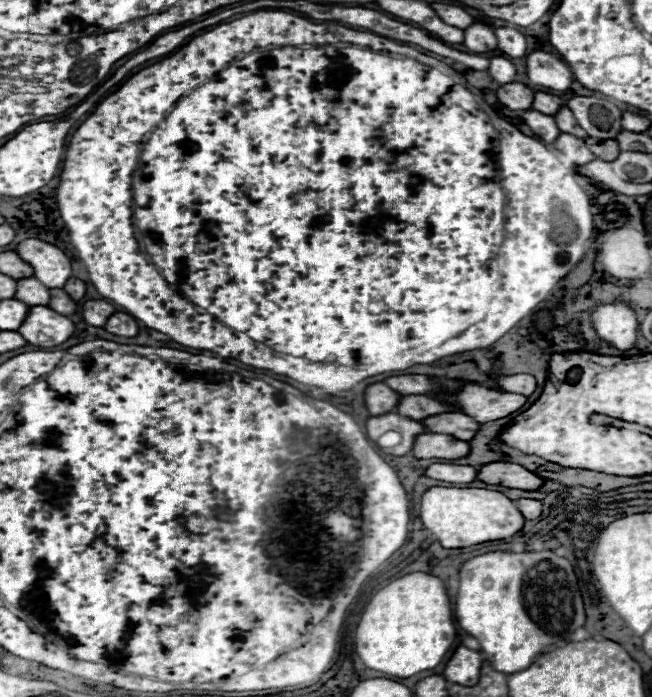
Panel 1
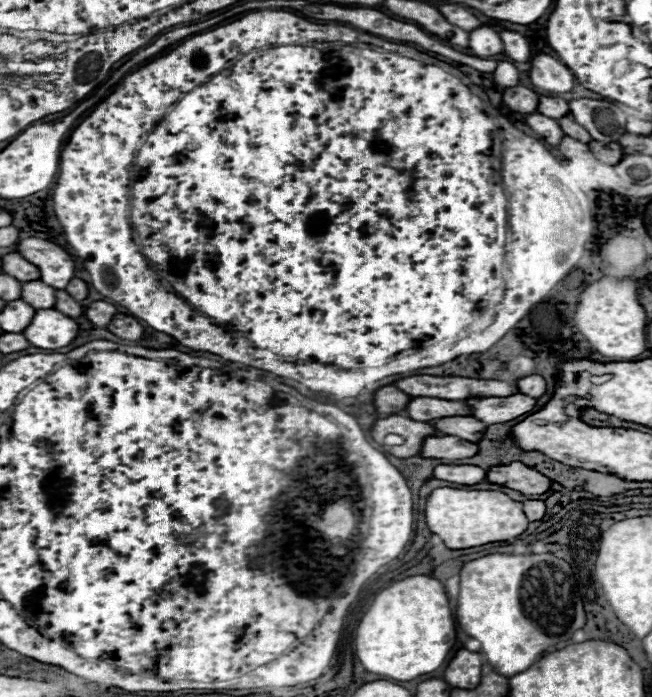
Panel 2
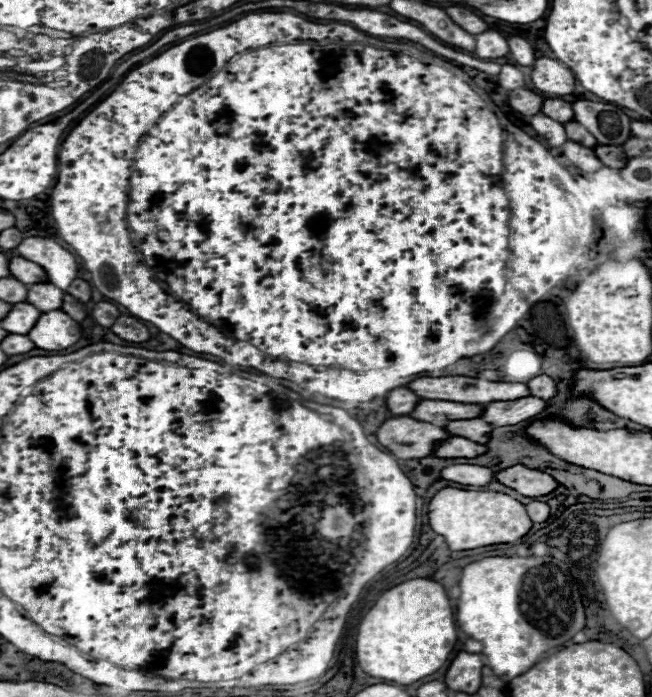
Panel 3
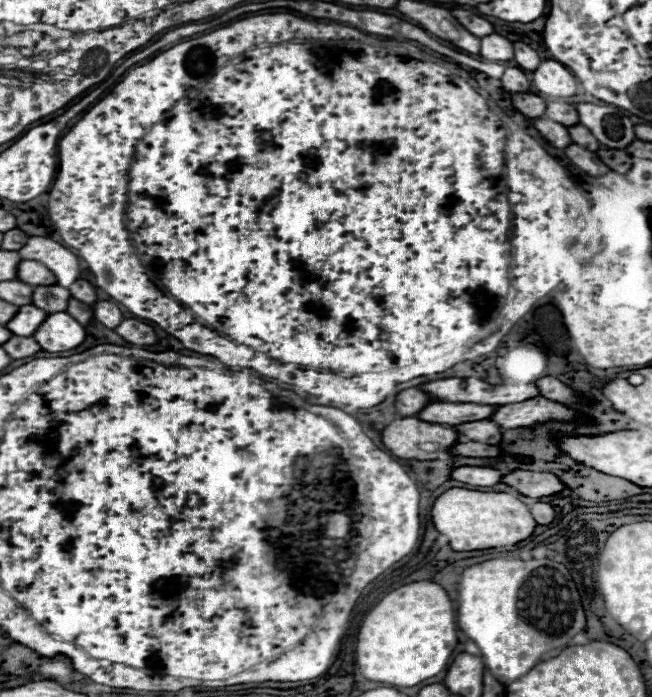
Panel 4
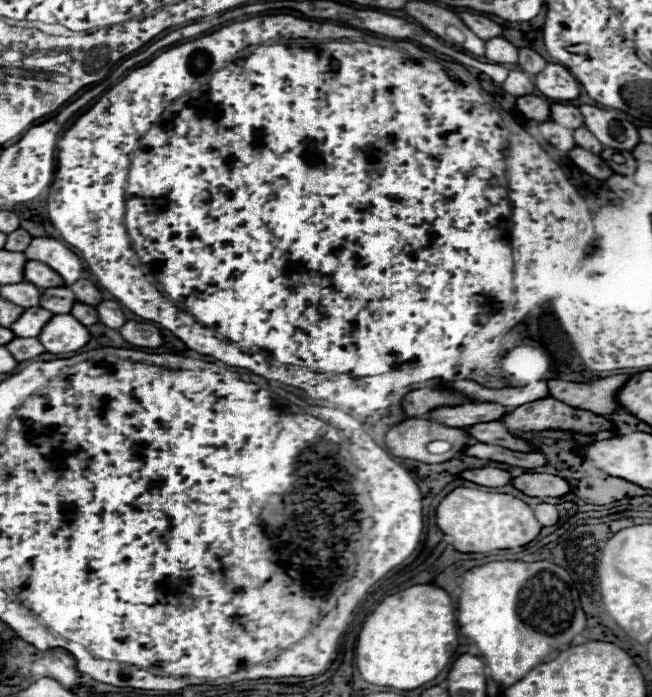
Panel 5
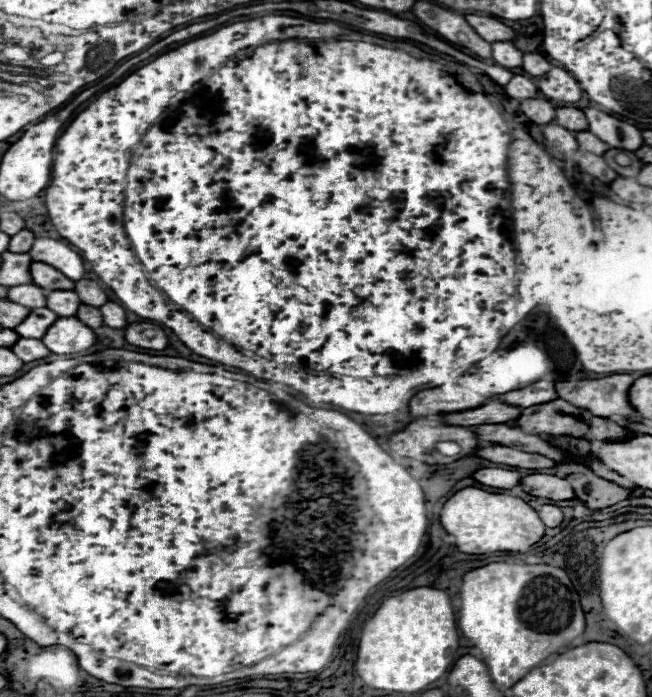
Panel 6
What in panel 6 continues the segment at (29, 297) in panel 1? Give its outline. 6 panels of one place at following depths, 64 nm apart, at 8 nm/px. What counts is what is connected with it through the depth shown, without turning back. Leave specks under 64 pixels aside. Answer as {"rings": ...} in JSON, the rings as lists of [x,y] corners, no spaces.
{"rings":[[[54,290],[54,292],[48,292],[48,304],[46,304],[46,308],[56,312],[58,316],[76,316],[78,306],[80,306],[80,298],[72,290]]]}

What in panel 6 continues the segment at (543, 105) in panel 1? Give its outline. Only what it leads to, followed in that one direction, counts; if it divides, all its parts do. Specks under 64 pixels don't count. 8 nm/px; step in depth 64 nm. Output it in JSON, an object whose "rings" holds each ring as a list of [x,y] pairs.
{"rings":[[[558,108],[556,110],[556,124],[564,126],[566,130],[572,130],[572,132],[588,130],[588,122],[584,118],[584,112],[578,108]]]}

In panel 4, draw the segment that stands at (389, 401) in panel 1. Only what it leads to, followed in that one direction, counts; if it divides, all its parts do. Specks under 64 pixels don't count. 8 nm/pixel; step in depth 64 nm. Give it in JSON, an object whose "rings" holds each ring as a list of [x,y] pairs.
{"rings":[[[408,388],[396,396],[396,410],[400,416],[416,416],[430,402],[436,402],[436,398],[422,392],[422,388]]]}

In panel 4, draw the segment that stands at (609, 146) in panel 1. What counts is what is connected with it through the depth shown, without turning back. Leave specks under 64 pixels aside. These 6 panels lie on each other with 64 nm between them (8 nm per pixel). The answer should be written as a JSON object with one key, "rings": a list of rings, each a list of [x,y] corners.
{"rings":[[[602,148],[598,150],[598,158],[614,172],[620,172],[620,174],[626,174],[630,168],[632,168],[632,162],[628,158],[628,154],[624,150],[608,150],[608,148]]]}

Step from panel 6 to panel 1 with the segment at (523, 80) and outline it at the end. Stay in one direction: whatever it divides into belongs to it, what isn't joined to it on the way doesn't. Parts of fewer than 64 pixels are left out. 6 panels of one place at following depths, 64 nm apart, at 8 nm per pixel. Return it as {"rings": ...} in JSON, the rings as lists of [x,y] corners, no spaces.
{"rings":[[[498,56],[498,58],[490,58],[488,74],[500,84],[510,84],[516,78],[516,68],[514,68],[514,64],[510,60]]]}

